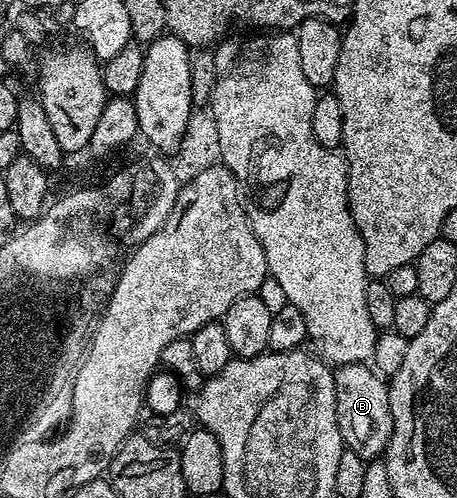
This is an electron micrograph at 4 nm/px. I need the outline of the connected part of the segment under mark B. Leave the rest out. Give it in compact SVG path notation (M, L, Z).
M368 362L342 363L335 378L339 433L346 448L366 461L373 461L384 456L385 447L389 444L389 438L393 432L389 388L386 380Z

